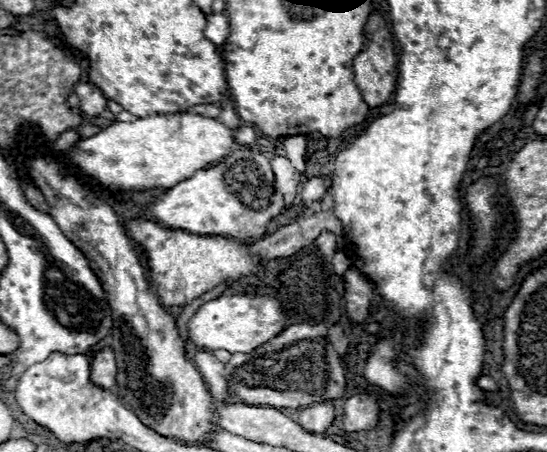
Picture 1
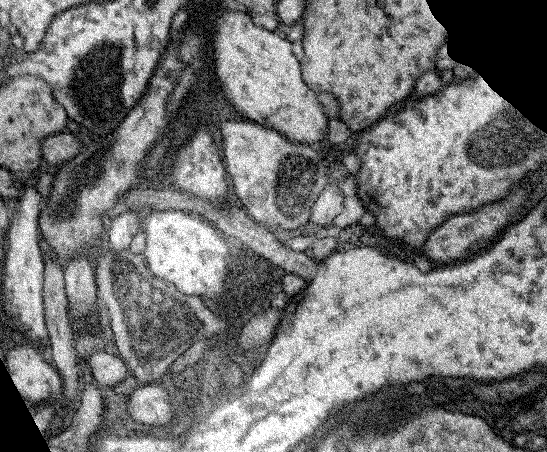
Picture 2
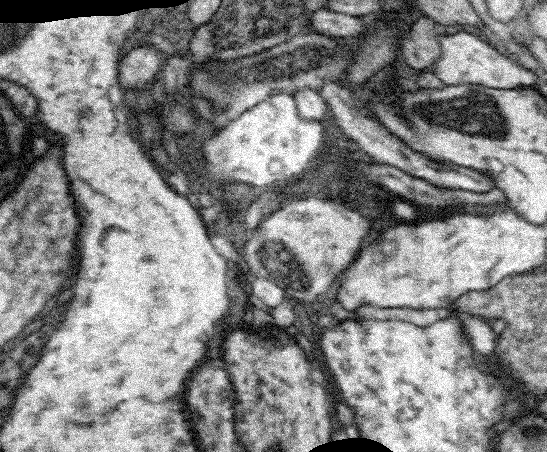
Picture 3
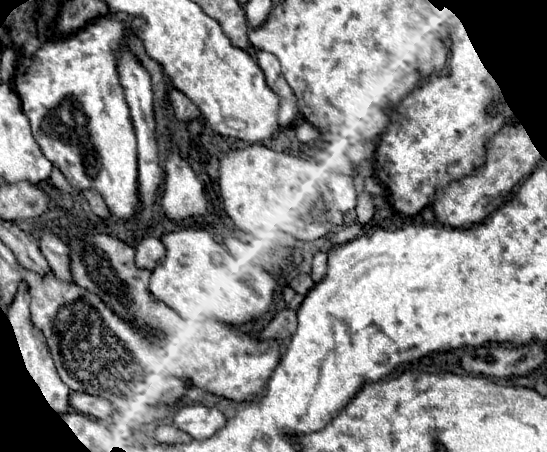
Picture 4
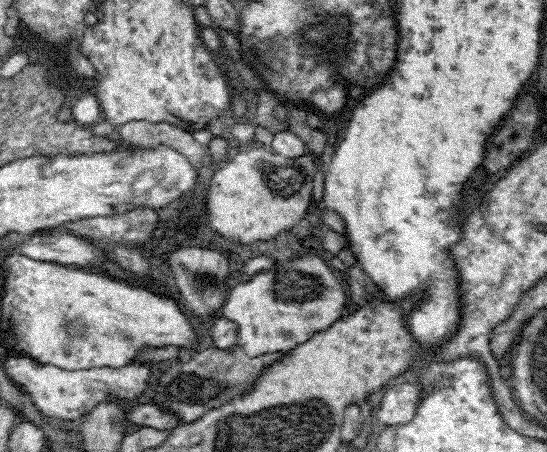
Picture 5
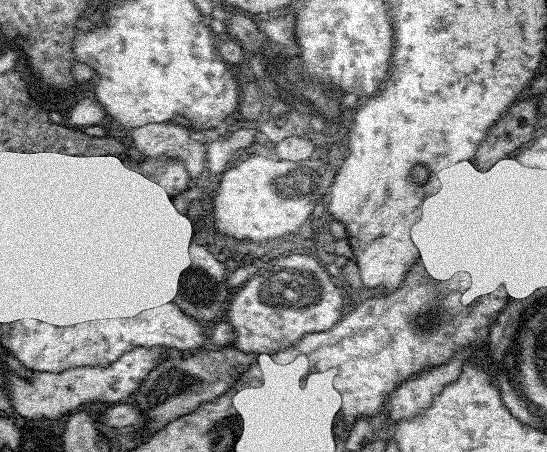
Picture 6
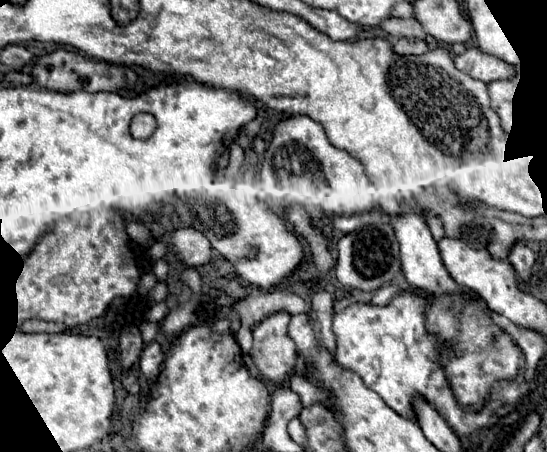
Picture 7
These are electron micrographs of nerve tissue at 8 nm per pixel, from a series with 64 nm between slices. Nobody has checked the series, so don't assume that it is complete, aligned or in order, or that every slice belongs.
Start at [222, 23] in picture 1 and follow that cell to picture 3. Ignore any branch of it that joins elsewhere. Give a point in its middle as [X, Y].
[345, 415]

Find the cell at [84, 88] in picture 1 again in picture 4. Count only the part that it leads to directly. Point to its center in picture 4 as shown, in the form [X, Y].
[257, 11]

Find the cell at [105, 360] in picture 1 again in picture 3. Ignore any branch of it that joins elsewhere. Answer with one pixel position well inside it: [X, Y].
[417, 50]

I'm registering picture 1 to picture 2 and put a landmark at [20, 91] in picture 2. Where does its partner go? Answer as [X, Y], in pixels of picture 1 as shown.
[37, 382]

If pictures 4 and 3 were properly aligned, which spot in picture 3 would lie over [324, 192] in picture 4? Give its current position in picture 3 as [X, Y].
[271, 282]

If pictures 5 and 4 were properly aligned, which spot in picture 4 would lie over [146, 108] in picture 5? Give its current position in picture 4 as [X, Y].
[292, 63]

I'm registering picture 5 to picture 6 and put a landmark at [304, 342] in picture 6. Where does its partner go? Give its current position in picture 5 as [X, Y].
[307, 339]

